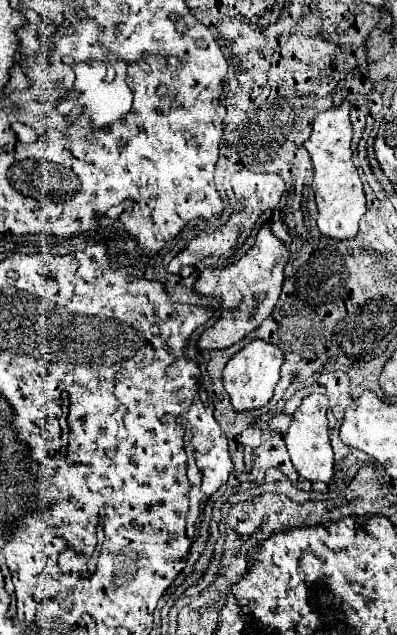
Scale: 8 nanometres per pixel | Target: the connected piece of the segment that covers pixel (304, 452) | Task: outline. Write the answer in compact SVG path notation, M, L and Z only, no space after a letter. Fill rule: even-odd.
M312 393L308 395L302 405L294 411L292 417L292 425L288 429L288 437L286 437L286 445L288 445L288 453L290 459L296 467L296 471L308 479L308 481L330 481L332 479L332 467L334 467L334 453L330 447L330 439L328 439L328 419L326 419L326 411L328 411L328 399L322 393Z

